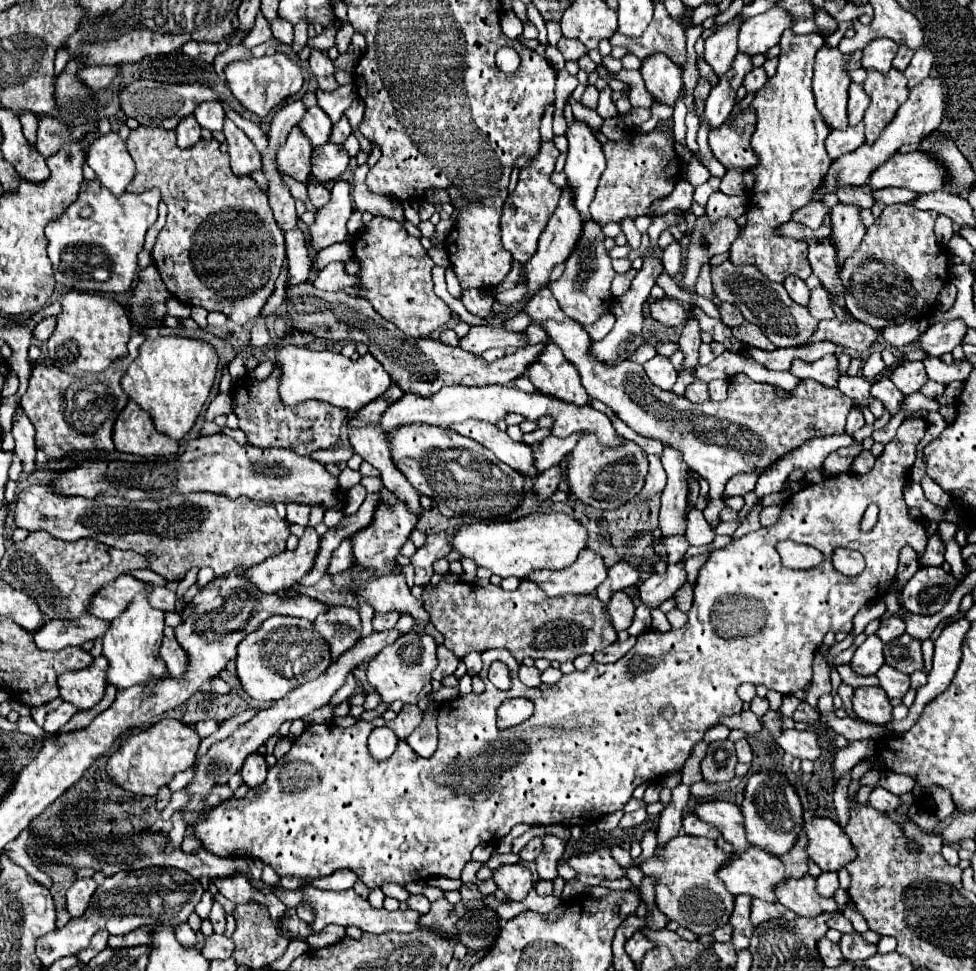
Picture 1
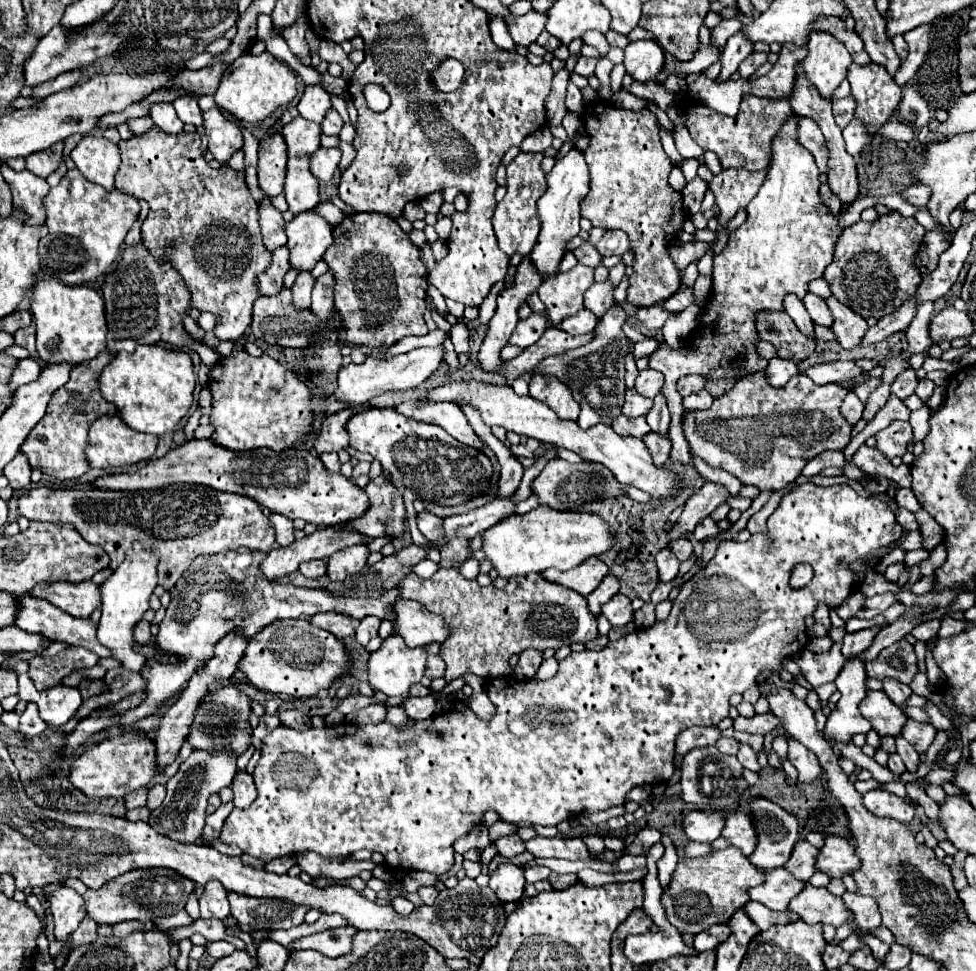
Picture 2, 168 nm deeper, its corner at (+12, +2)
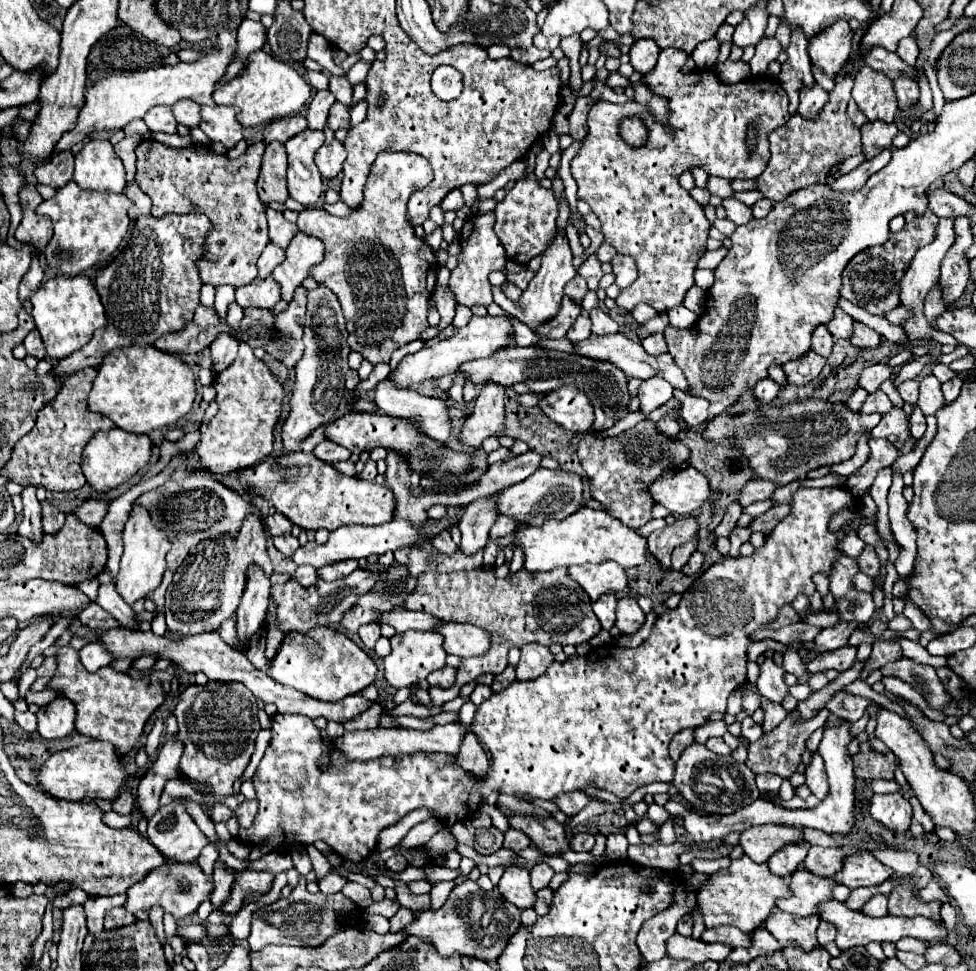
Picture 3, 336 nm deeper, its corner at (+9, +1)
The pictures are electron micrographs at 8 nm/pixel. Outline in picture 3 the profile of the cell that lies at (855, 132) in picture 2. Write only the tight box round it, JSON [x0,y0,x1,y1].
[861,122,899,160]

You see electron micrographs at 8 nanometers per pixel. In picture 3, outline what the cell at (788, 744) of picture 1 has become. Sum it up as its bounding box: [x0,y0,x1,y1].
[805,752,829,800]

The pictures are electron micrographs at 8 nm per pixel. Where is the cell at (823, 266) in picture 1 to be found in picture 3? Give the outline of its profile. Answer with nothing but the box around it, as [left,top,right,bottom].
[849,320,881,348]

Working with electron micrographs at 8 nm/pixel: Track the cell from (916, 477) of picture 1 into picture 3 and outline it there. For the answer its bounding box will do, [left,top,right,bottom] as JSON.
[917,374,945,416]

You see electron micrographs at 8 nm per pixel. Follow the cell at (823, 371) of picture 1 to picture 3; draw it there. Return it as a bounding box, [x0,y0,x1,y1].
[859,364,893,392]

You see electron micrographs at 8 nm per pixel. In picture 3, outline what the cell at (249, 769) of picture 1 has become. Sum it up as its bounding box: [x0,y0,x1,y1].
[235,800,259,826]

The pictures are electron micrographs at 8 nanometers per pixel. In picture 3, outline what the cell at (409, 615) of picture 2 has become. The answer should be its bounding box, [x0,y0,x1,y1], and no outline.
[435,622,489,658]

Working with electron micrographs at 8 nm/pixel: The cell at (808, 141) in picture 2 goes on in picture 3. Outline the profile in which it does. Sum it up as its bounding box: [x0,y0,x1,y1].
[797,86,829,120]

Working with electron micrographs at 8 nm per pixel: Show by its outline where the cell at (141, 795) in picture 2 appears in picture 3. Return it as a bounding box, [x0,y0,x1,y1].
[113,792,135,814]

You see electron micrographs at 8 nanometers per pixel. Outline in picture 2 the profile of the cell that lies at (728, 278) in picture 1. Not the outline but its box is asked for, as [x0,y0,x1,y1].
[756,311,816,363]

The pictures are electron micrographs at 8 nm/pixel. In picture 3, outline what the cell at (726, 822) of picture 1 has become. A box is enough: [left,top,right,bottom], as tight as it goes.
[739,824,803,864]

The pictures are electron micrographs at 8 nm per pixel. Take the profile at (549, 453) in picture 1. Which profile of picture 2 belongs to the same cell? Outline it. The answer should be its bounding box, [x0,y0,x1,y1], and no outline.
[460,405,524,499]

